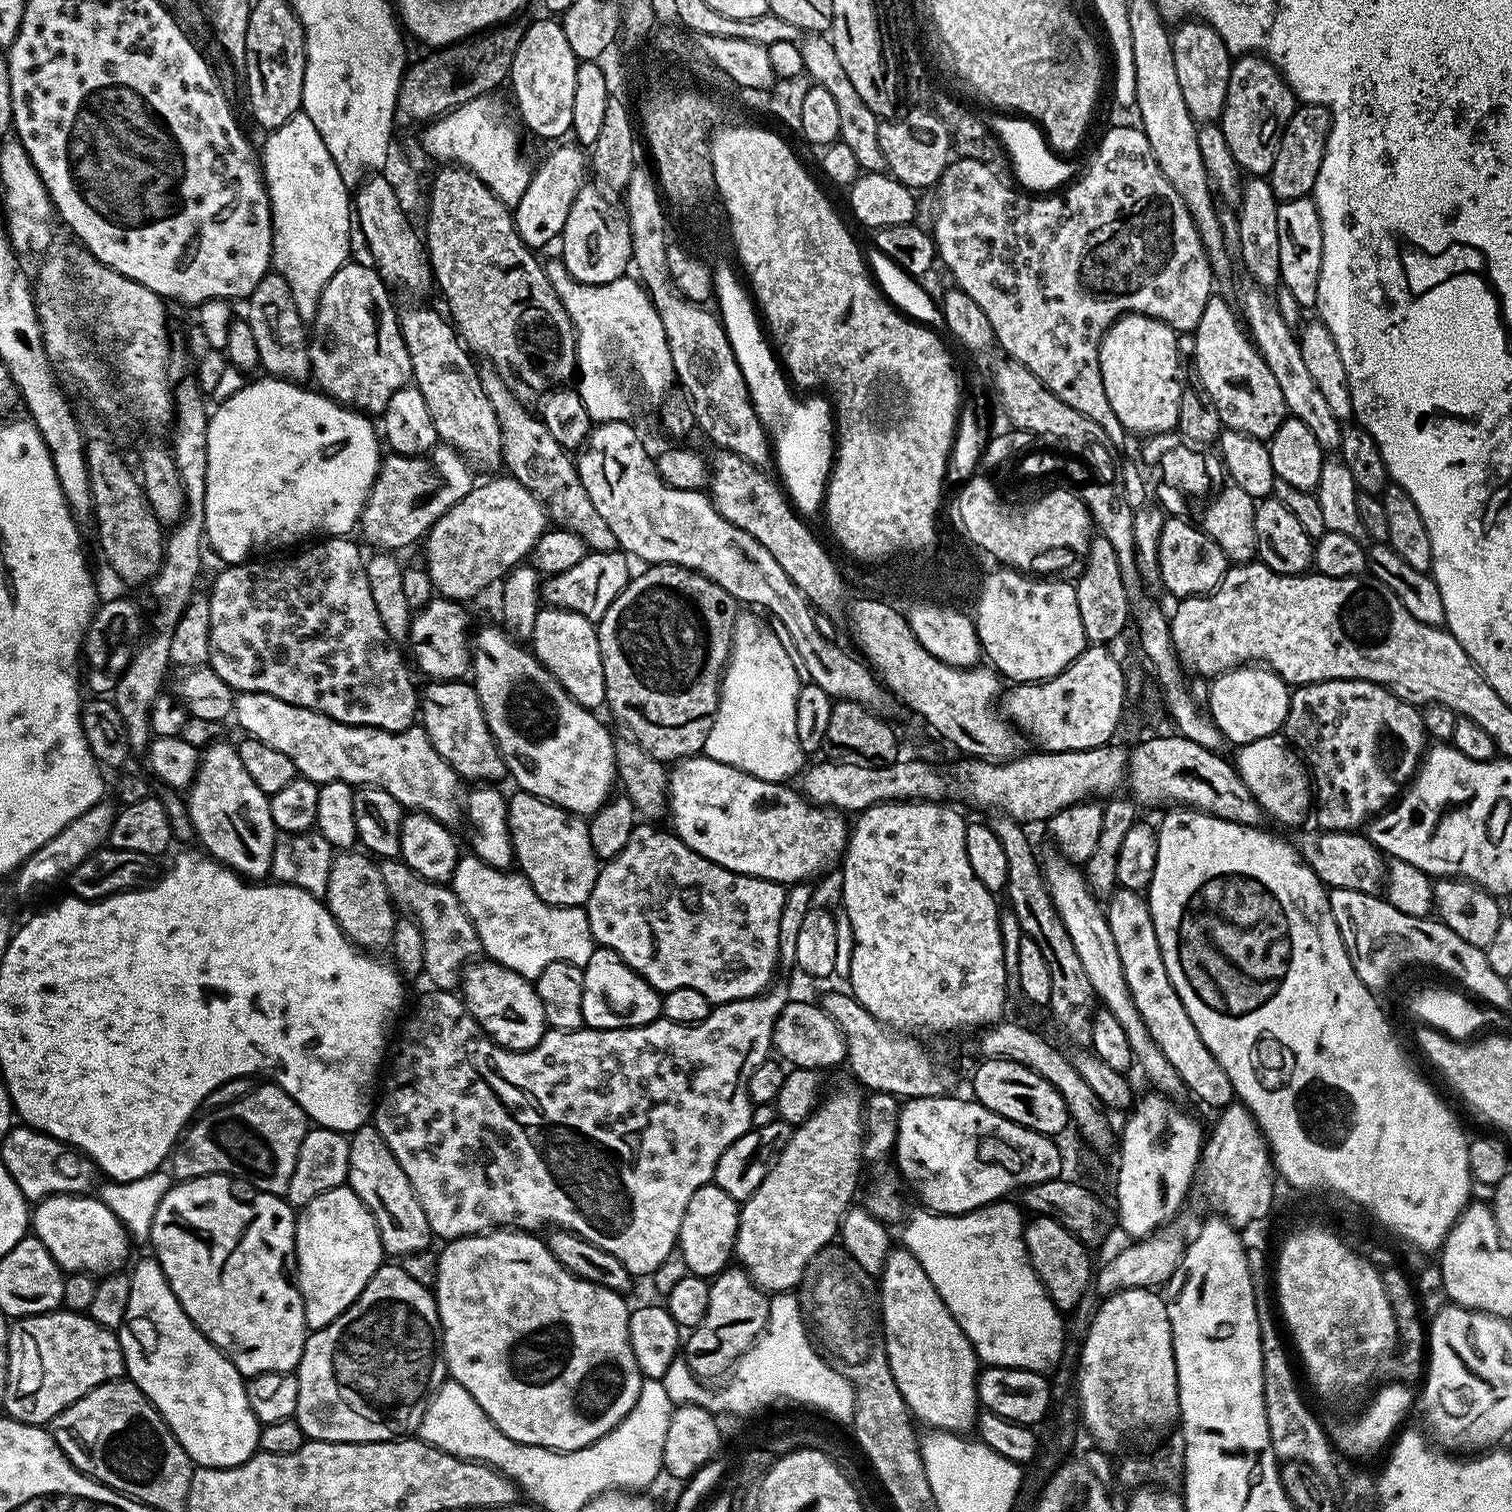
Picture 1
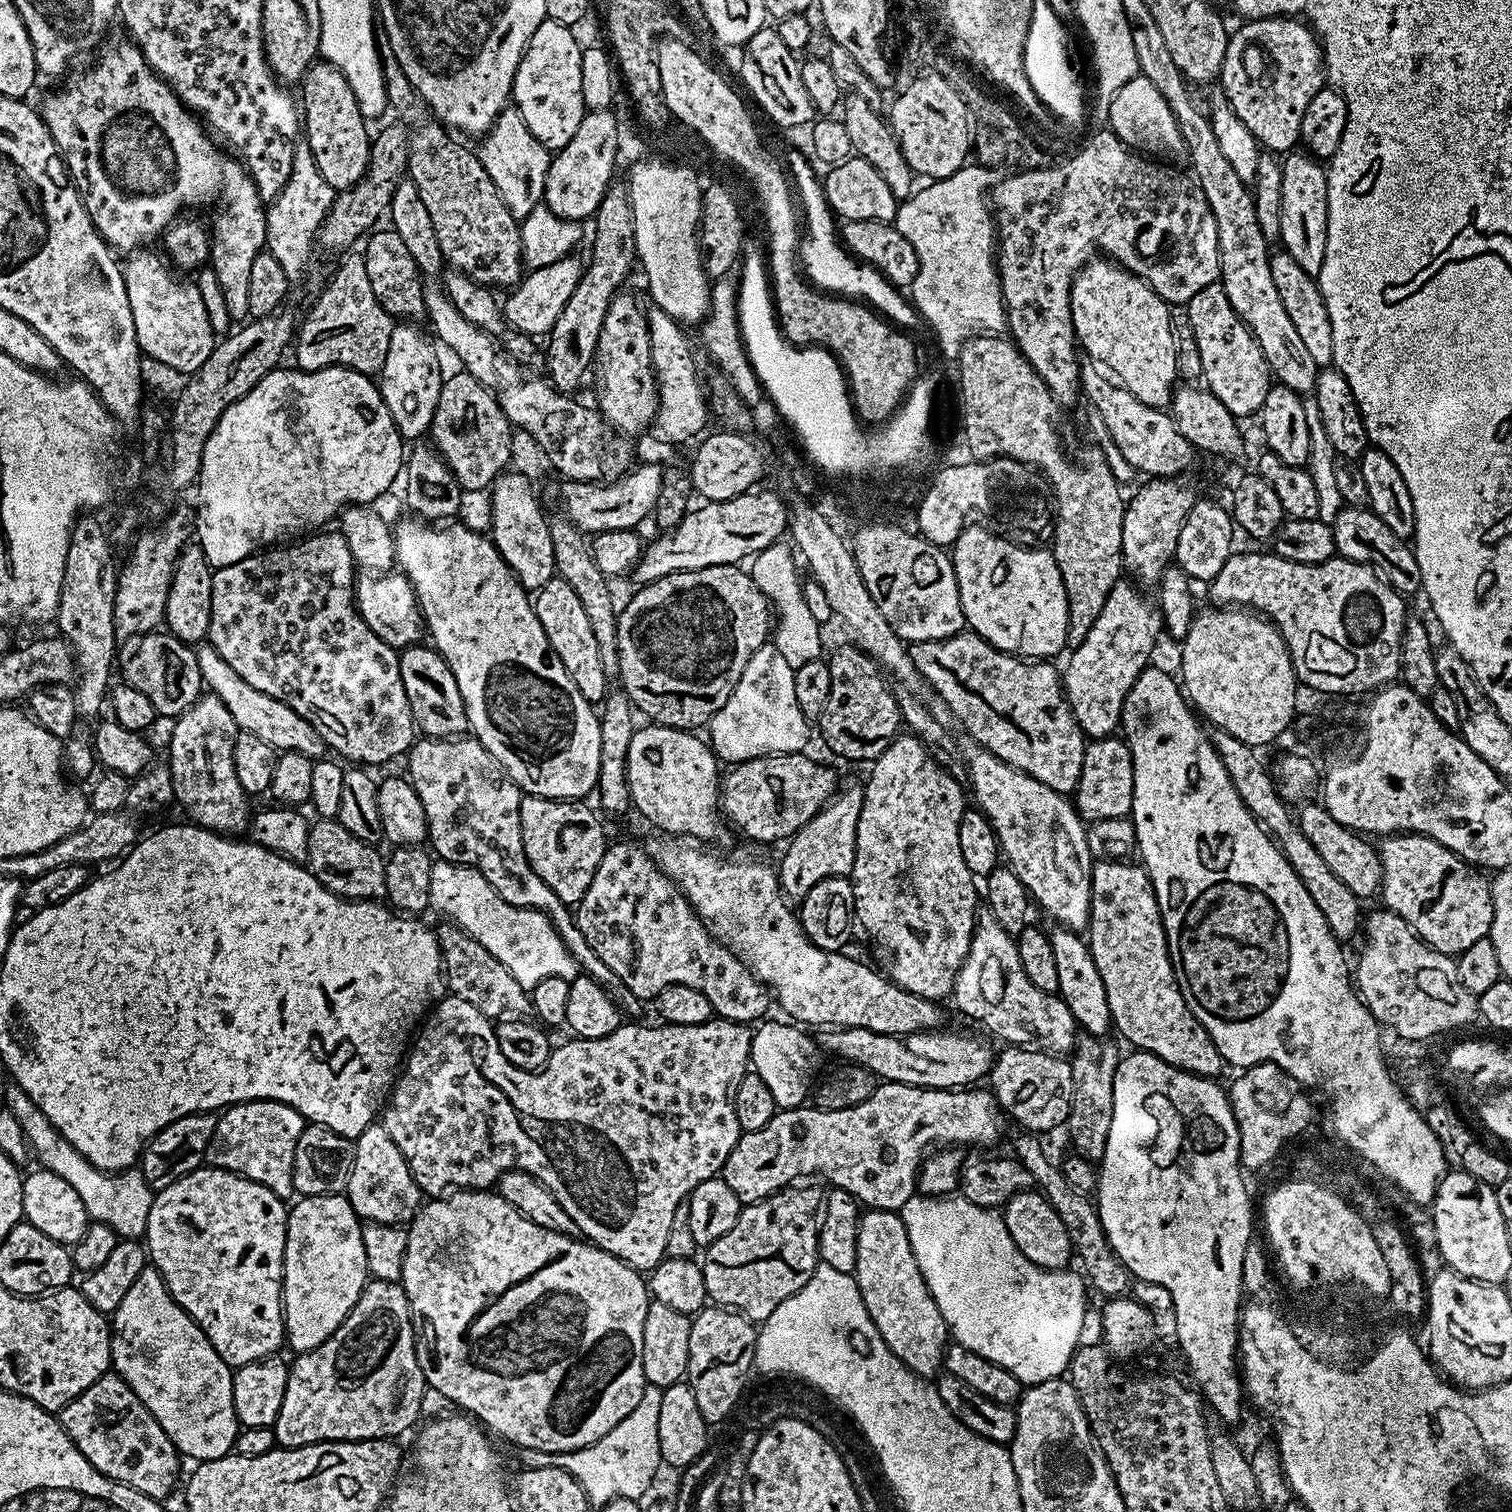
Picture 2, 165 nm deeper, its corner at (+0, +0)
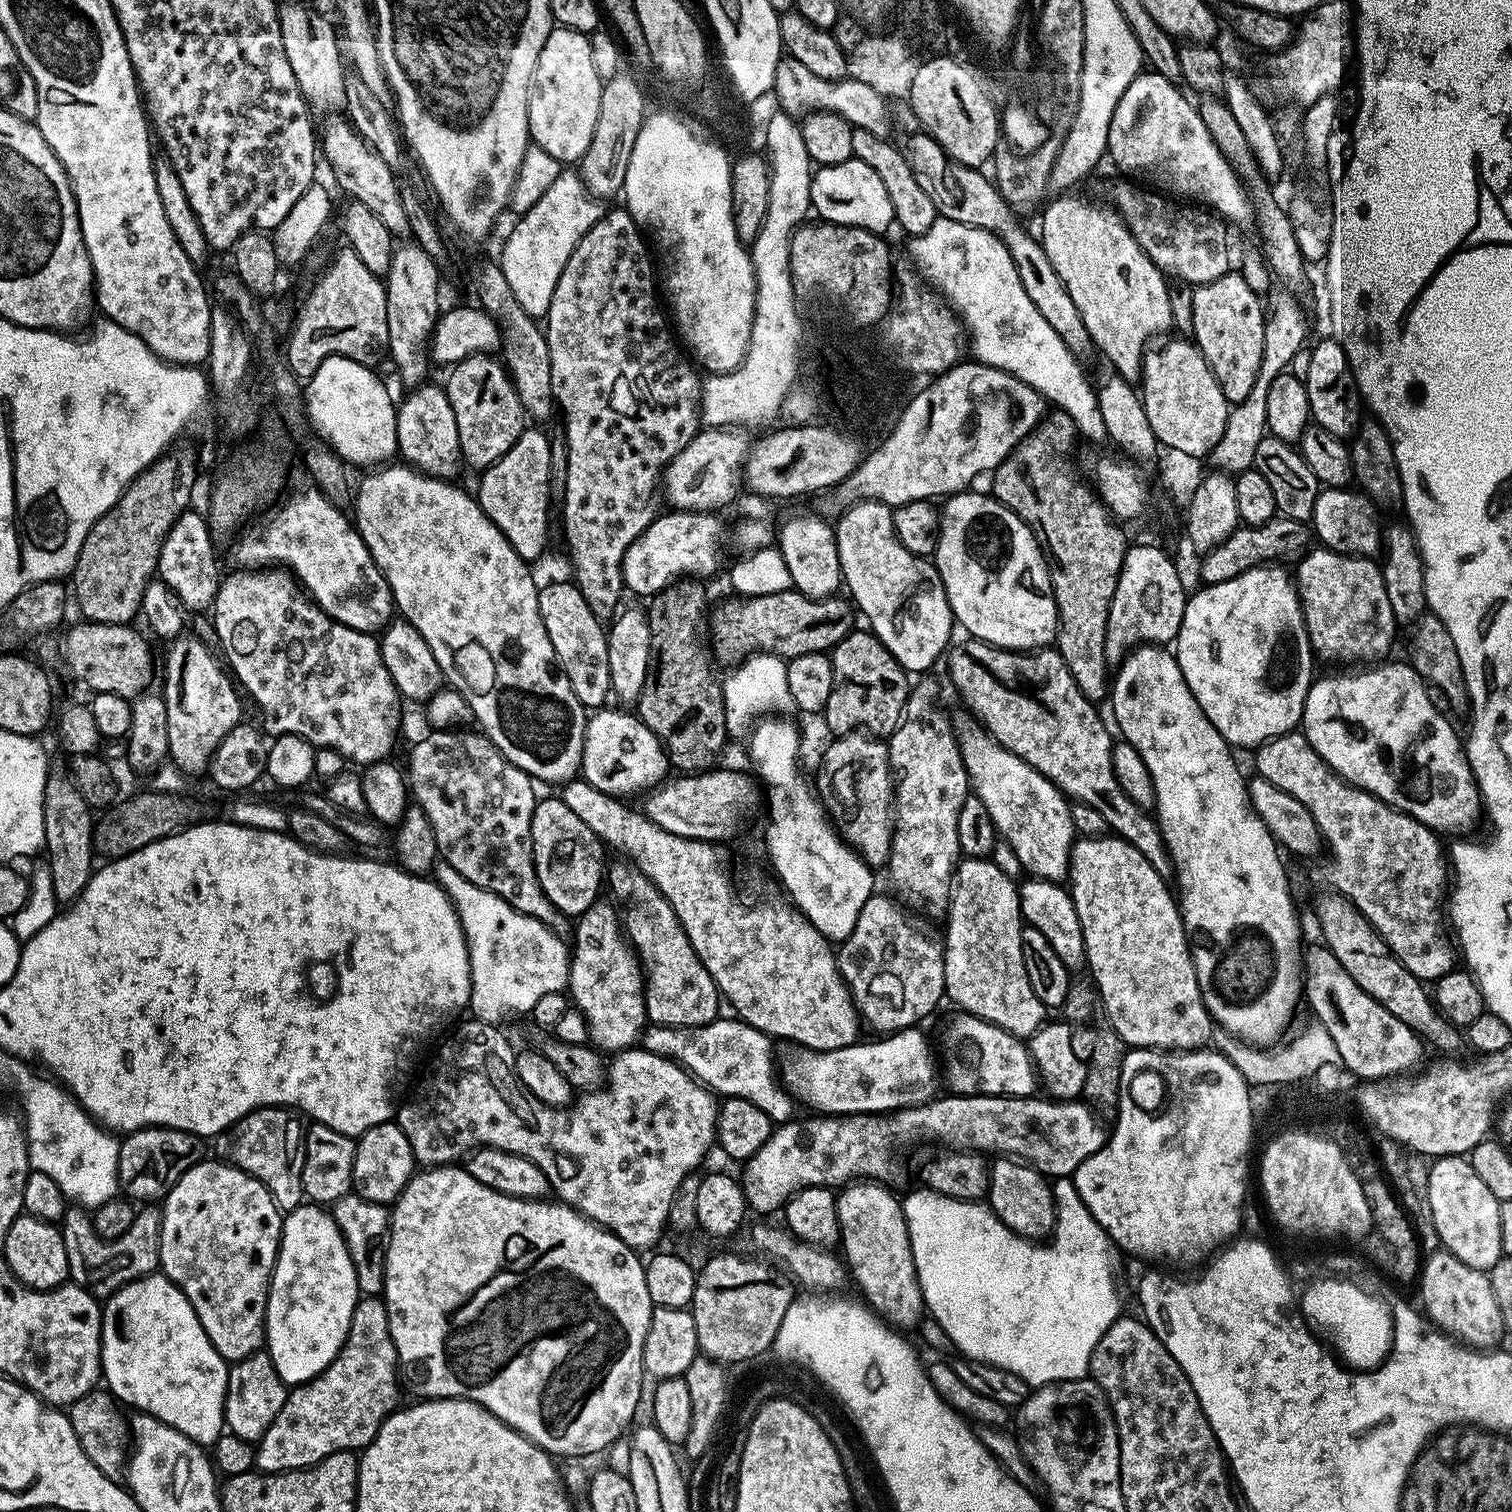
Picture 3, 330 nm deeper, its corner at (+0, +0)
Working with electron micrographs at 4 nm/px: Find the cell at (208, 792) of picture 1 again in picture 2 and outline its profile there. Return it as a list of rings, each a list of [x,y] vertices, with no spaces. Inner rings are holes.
[[[211,694],[203,695],[193,708],[188,709],[188,711],[183,712],[180,717],[175,721],[173,728],[173,740],[170,742],[168,748],[166,749],[166,766],[170,771],[172,771],[172,794],[175,800],[175,803],[178,805],[181,804],[184,807],[184,812],[191,823],[202,827],[208,828],[211,832],[219,832],[221,834],[240,834],[240,831],[247,829],[250,824],[250,812],[248,816],[248,803],[250,803],[250,797],[248,793],[242,790],[242,782],[238,782],[238,778],[234,774],[234,742],[238,735],[238,729],[234,718],[230,714],[230,710],[226,710],[224,703],[220,701],[216,696]]]

